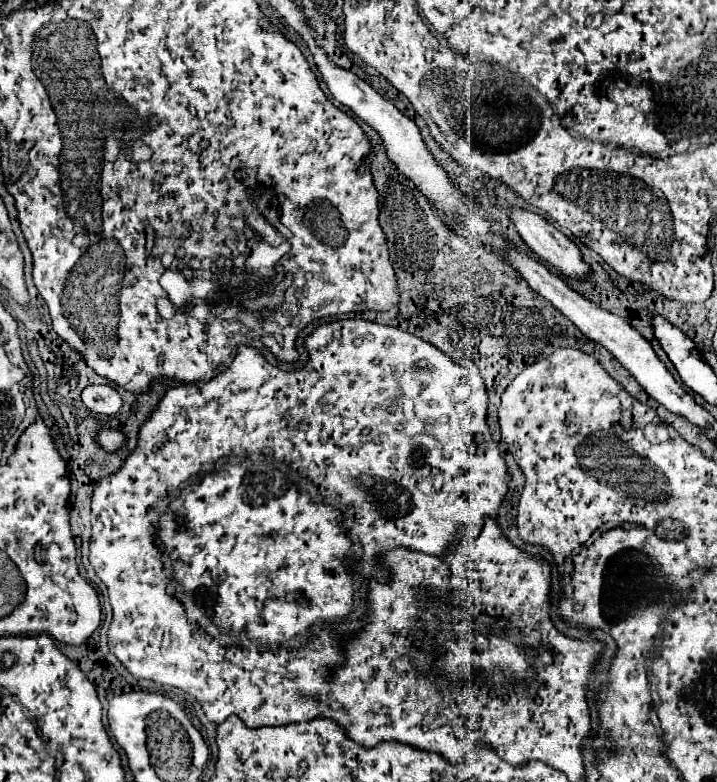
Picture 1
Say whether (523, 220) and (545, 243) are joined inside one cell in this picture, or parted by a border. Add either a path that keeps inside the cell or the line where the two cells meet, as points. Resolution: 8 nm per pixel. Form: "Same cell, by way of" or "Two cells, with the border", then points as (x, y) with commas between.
Same cell, by way of (536, 230)

